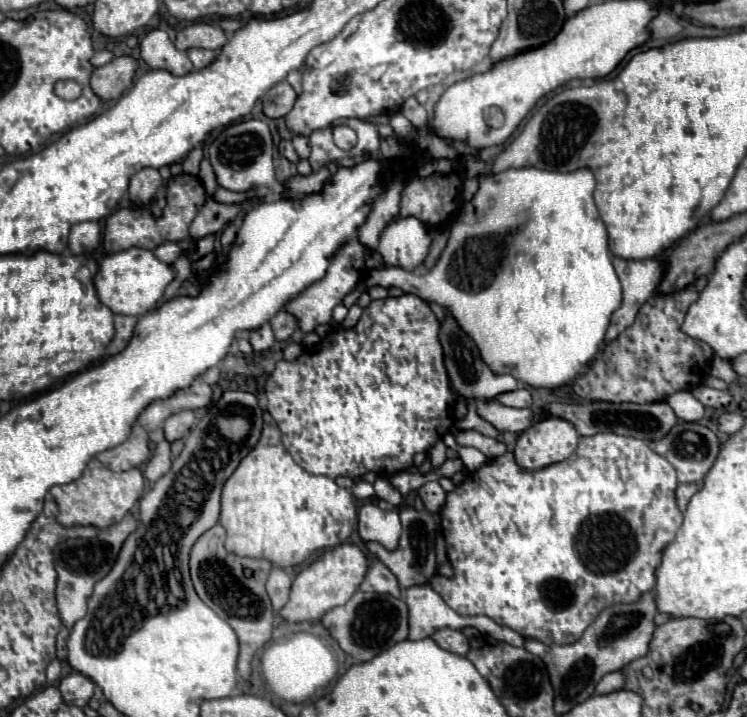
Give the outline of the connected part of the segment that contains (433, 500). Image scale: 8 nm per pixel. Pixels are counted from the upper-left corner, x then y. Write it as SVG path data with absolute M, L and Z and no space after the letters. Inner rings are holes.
M428 481L424 487L418 489L418 495L424 501L424 507L428 511L440 511L446 501L446 491L440 487L438 481Z

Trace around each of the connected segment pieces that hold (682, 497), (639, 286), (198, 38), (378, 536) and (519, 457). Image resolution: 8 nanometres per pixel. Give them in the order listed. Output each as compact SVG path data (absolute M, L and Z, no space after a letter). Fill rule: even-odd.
M692 483L692 485L678 485L678 489L676 489L676 501L678 501L680 511L686 511L688 501L690 501L692 495L698 493L698 491L700 491L700 483Z
M614 257L612 263L616 269L616 275L620 277L620 283L622 283L624 303L612 315L612 323L608 327L606 341L616 339L620 335L620 331L624 331L626 327L630 327L634 323L640 307L644 305L644 301L648 301L656 293L660 281L664 277L664 263L656 261L656 259L628 261L628 259Z
M194 23L178 31L176 47L190 49L190 47L204 47L204 49L218 49L226 43L226 33L218 25L210 23Z
M366 503L360 509L358 533L364 541L378 541L388 551L398 547L398 537L402 533L400 517L396 511L382 511L374 503Z
M548 417L520 433L514 457L524 471L538 471L542 467L568 459L576 451L576 445L576 429L572 429L568 421Z

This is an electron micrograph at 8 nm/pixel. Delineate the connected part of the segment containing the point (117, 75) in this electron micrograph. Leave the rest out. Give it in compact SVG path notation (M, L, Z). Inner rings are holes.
M130 55L112 59L110 63L98 67L92 73L90 83L92 83L94 93L102 101L110 101L110 99L116 101L132 85L136 69L138 69L138 61Z

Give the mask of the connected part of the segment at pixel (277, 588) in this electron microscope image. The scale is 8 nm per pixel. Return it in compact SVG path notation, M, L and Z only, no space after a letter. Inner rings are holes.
M274 567L270 573L270 579L268 579L268 585L266 585L274 611L280 611L286 605L286 601L290 597L290 587L292 587L292 577L286 571Z

